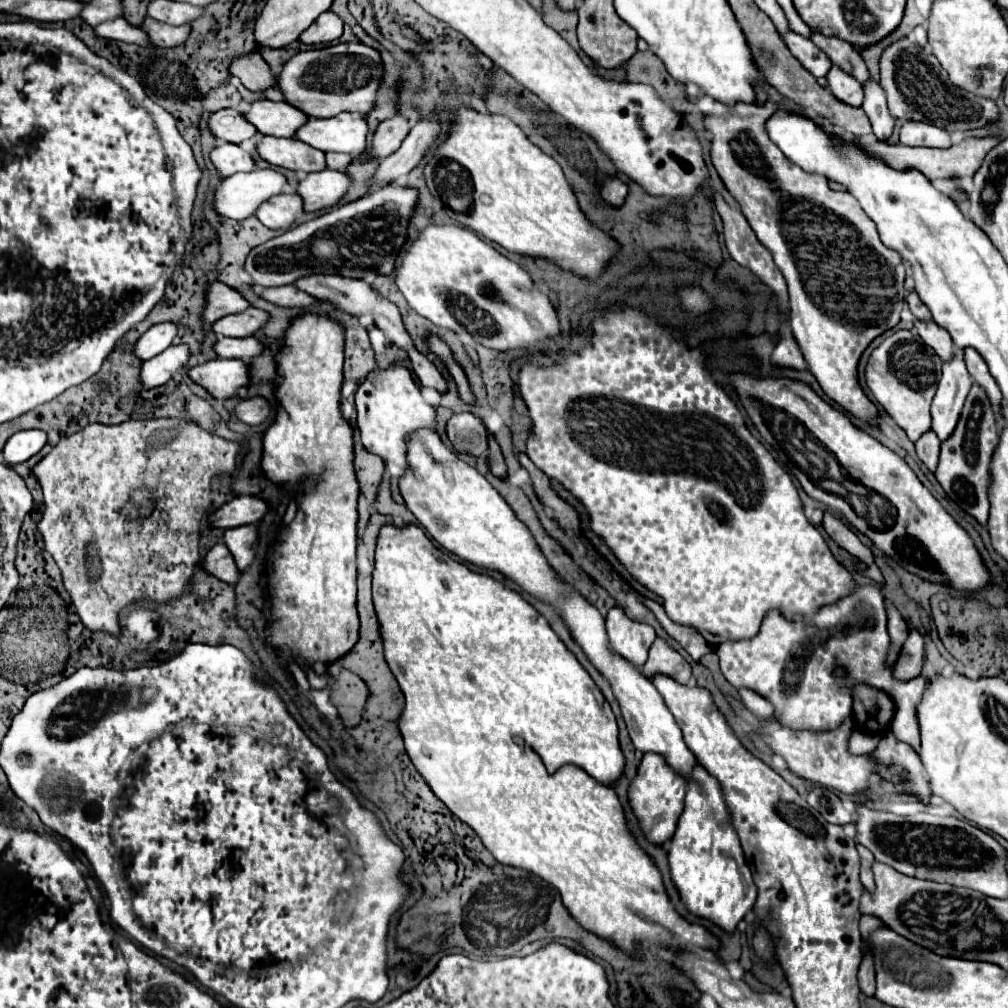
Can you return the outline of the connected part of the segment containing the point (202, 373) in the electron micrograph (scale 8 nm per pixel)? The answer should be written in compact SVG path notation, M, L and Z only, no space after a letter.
M213 359L195 365L187 375L215 399L229 399L249 383L249 365L239 359Z

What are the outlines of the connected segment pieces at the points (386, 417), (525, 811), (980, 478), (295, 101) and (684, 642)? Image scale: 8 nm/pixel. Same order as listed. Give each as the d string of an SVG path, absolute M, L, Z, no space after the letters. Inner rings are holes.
M393 365L389 369L371 371L359 385L355 395L357 405L357 427L361 431L361 441L367 451L389 459L401 469L407 467L407 445L405 437L421 427L435 427L435 409L425 403L419 387L411 379L411 373L403 365Z
M385 523L381 527L379 537L377 537L377 547L375 547L372 596L373 603L375 603L375 611L377 611L377 617L379 617L385 661L387 661L389 669L393 671L393 675L395 675L395 679L397 679L403 695L405 695L405 707L403 707L401 719L399 719L399 731L403 735L405 749L407 749L413 765L417 767L417 771L425 777L425 781L433 789L433 793L461 821L465 821L481 837L483 845L489 847L489 851L495 855L495 859L499 863L531 871L537 877L541 877L543 881L551 883L561 893L563 905L577 919L577 923L581 923L587 931L593 931L595 935L599 935L603 939L609 939L609 941L613 939L613 943L617 947L625 949L627 953L629 953L631 947L635 947L637 943L645 943L645 941L647 941L649 947L657 945L657 947L671 947L671 949L679 947L679 949L683 949L683 947L691 947L693 945L693 947L715 951L717 949L717 939L711 933L707 933L707 929L703 929L701 925L687 923L683 917L679 917L675 913L675 909L671 907L671 901L669 901L669 897L665 893L659 869L655 867L651 857L643 849L639 849L639 845L635 843L633 835L629 833L627 821L625 821L625 815L623 815L623 809L621 809L621 803L619 803L615 791L609 787L623 773L623 767L625 767L625 757L623 757L623 751L621 751L619 741L617 741L617 721L615 721L615 715L613 715L609 703L605 701L603 693L599 691L599 687L593 683L593 679L581 667L581 663L575 659L575 655L555 635L555 631L549 627L547 619L535 607L531 607L519 593L515 593L513 589L505 587L503 583L495 581L489 575L475 573L467 565L451 559L447 553L443 553L439 547L435 547L433 541L415 523L407 523L403 527L395 527L395 525ZM503 827L515 827L515 831L513 831L515 835L507 835L509 831L507 829L503 831ZM517 827L525 827L525 839L521 839L521 835L517 835L519 833ZM559 871L581 871L581 883L577 883L577 887L585 887L585 889L569 887L567 879L561 879Z
M973 383L955 433L951 435L949 441L941 445L941 457L935 477L941 483L943 491L965 513L975 517L983 527L987 525L987 517L989 517L989 463L997 447L997 439L999 439L999 431L995 425L989 397L977 383Z
M339 43L327 49L313 49L291 57L275 77L275 87L283 99L303 111L307 117L335 117L343 111L367 115L375 103L375 91L381 85L381 55L359 43Z
M649 599L649 601L647 601L647 607L655 613L657 621L659 621L661 627L669 633L669 637L673 637L673 639L693 657L693 661L697 661L697 657L703 657L705 653L711 651L711 647L705 643L705 639L703 639L693 627L685 627L685 625L673 623L673 621L667 617L665 609L663 609L657 601L651 601L651 599Z

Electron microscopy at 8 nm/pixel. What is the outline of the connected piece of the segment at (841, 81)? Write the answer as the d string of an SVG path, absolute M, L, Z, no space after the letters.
M831 67L831 71L827 73L827 91L845 105L861 107L863 103L863 89L859 87L857 79L839 71L837 67Z

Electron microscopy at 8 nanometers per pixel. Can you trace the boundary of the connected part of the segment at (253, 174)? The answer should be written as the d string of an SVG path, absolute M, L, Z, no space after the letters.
M253 169L249 173L237 173L237 175L231 175L227 179L223 179L217 189L215 189L215 197L213 197L213 209L221 215L221 217L227 217L227 219L247 219L251 217L257 207L273 197L273 195L279 195L285 191L285 185L287 185L287 179L273 171L273 169Z

